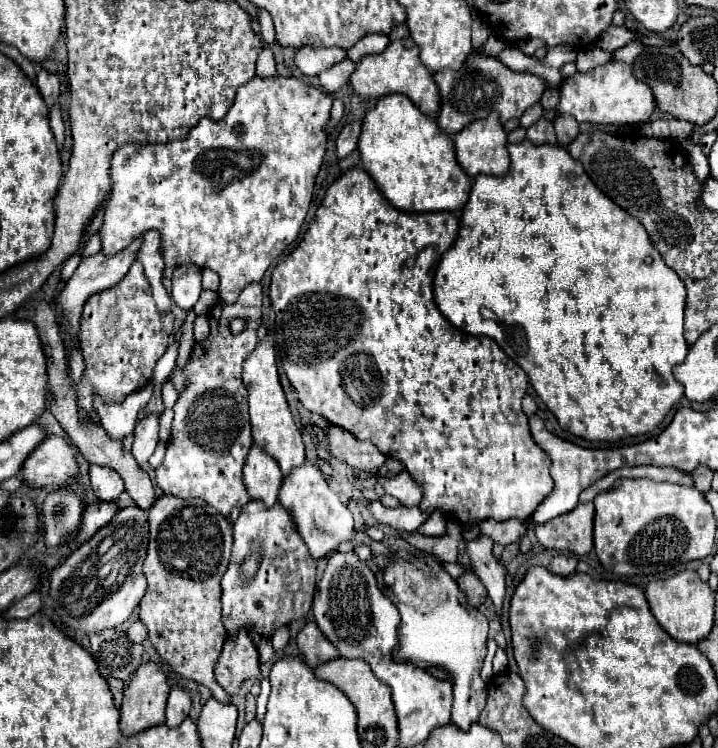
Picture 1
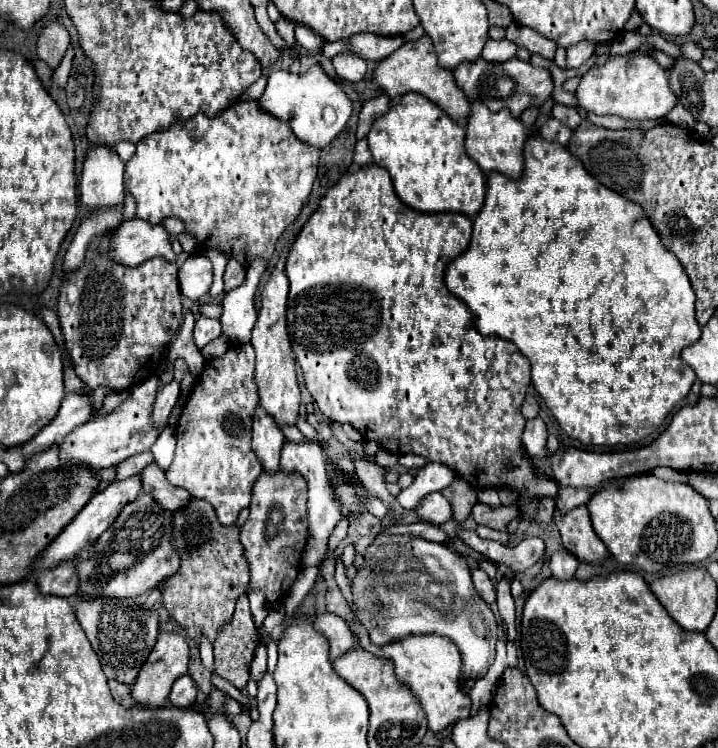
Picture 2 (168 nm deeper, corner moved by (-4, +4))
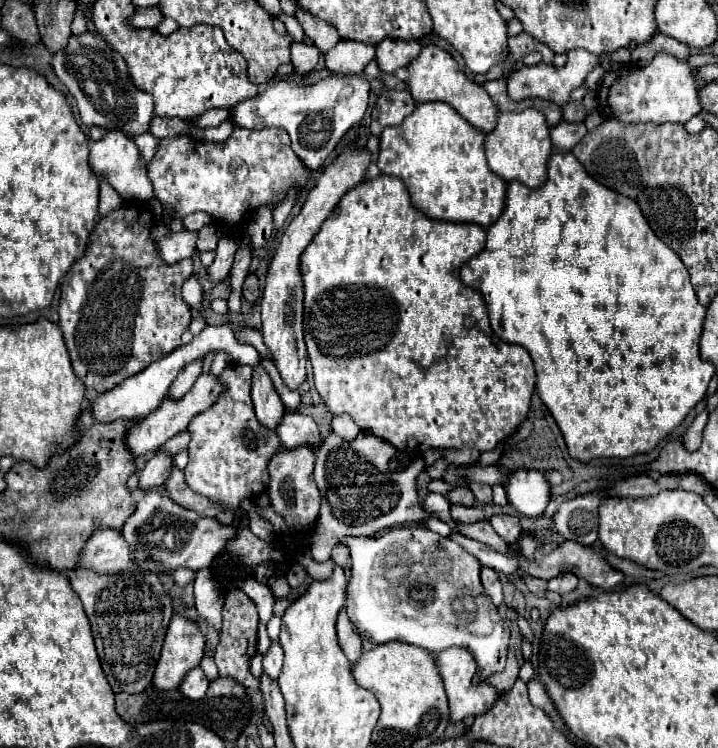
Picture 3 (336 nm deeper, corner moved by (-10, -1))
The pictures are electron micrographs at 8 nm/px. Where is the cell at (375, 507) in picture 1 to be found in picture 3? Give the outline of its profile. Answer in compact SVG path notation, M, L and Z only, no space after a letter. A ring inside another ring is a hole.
M451 505L451 517L457 523L475 523L483 519L483 513L475 507L461 507L461 505Z

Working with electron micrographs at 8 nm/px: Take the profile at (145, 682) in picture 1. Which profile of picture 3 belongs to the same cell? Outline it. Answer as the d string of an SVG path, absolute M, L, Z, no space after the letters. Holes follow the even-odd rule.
M175 615L167 629L165 645L155 667L153 687L161 691L179 689L183 677L199 665L203 647L205 641L199 627L193 621Z

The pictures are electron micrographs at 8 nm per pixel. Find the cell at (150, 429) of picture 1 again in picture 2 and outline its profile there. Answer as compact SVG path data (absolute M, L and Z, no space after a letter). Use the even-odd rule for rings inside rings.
M171 380L169 384L161 384L159 382L159 388L157 388L157 400L155 400L155 406L153 406L153 422L157 426L163 426L173 410L173 406L177 404L179 400L179 380Z

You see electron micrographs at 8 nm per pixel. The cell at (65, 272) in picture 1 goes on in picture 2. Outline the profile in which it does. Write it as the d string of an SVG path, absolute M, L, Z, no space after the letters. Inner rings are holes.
M93 146L83 162L79 192L87 212L123 202L125 162L109 146Z

